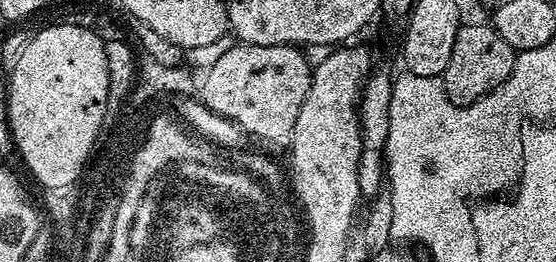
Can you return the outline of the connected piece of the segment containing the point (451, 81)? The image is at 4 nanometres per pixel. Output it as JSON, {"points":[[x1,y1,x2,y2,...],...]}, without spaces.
{"points":[[466,22,457,31,455,45,451,49,451,61,447,61,443,76,447,97,460,107,477,102,500,83,507,81,507,77,511,77,517,56,518,52,511,45,507,45,507,41,503,41,503,37,499,37,497,30,488,22]]}

